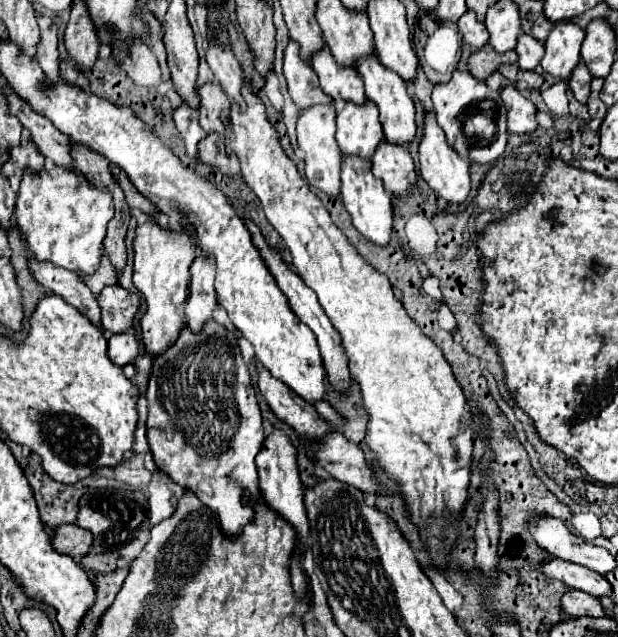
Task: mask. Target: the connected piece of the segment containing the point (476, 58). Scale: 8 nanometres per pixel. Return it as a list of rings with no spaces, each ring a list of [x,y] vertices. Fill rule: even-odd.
[[[486,44],[486,48],[480,48],[478,52],[474,52],[468,60],[468,70],[478,78],[478,80],[486,80],[492,72],[498,70],[500,64],[506,62],[516,62],[516,52],[504,52],[498,54],[494,52],[494,48],[490,48],[490,44]]]

